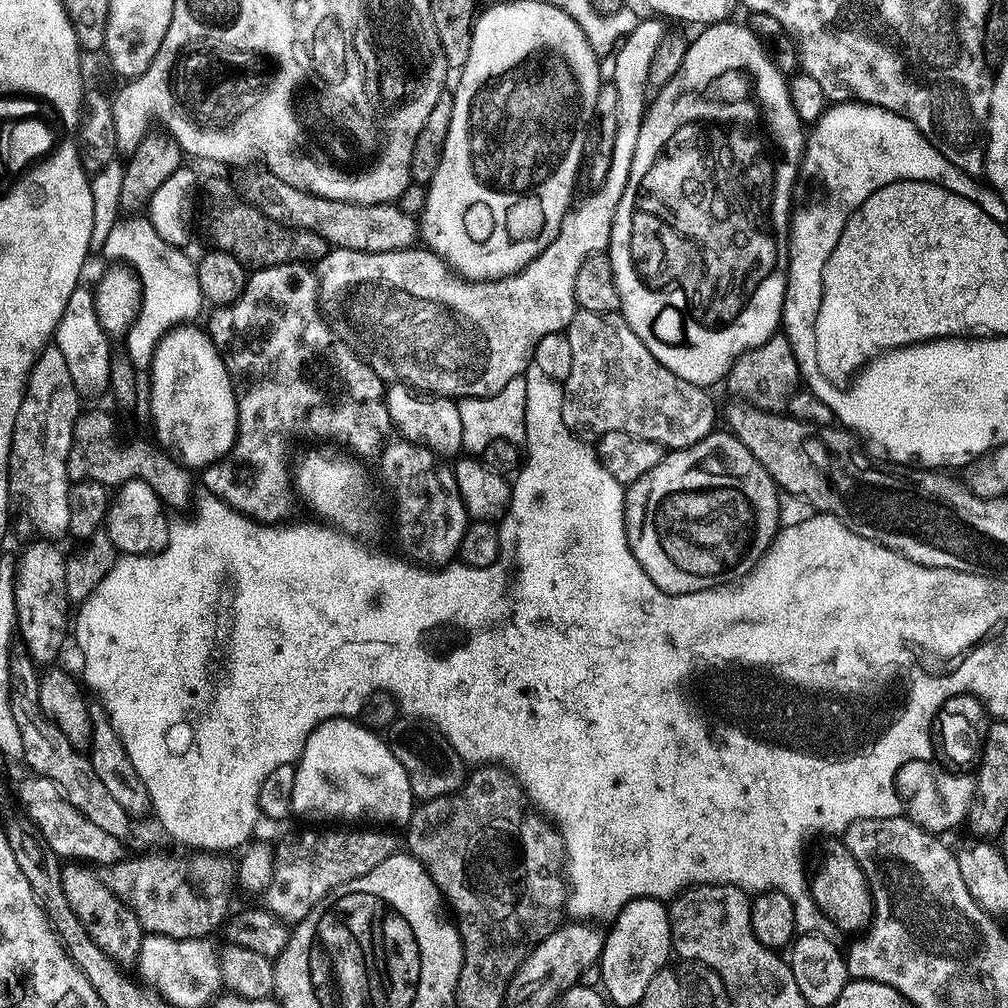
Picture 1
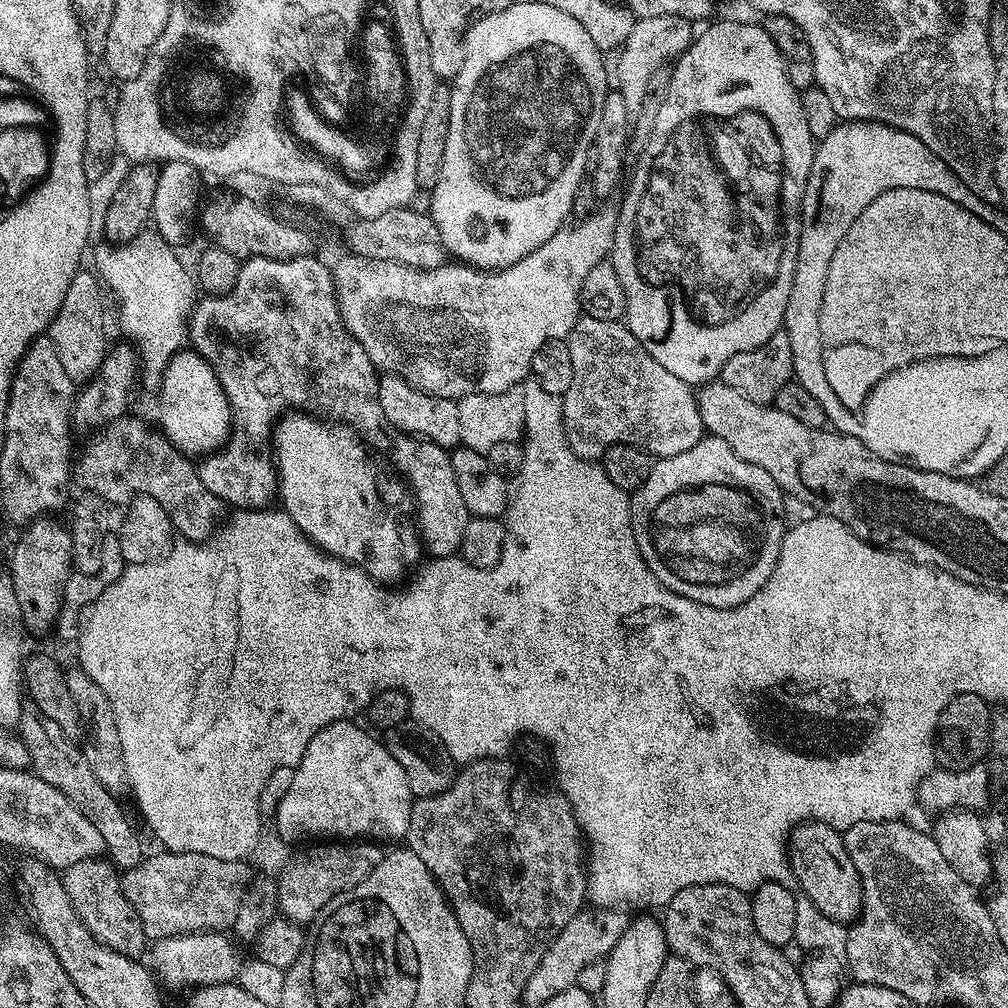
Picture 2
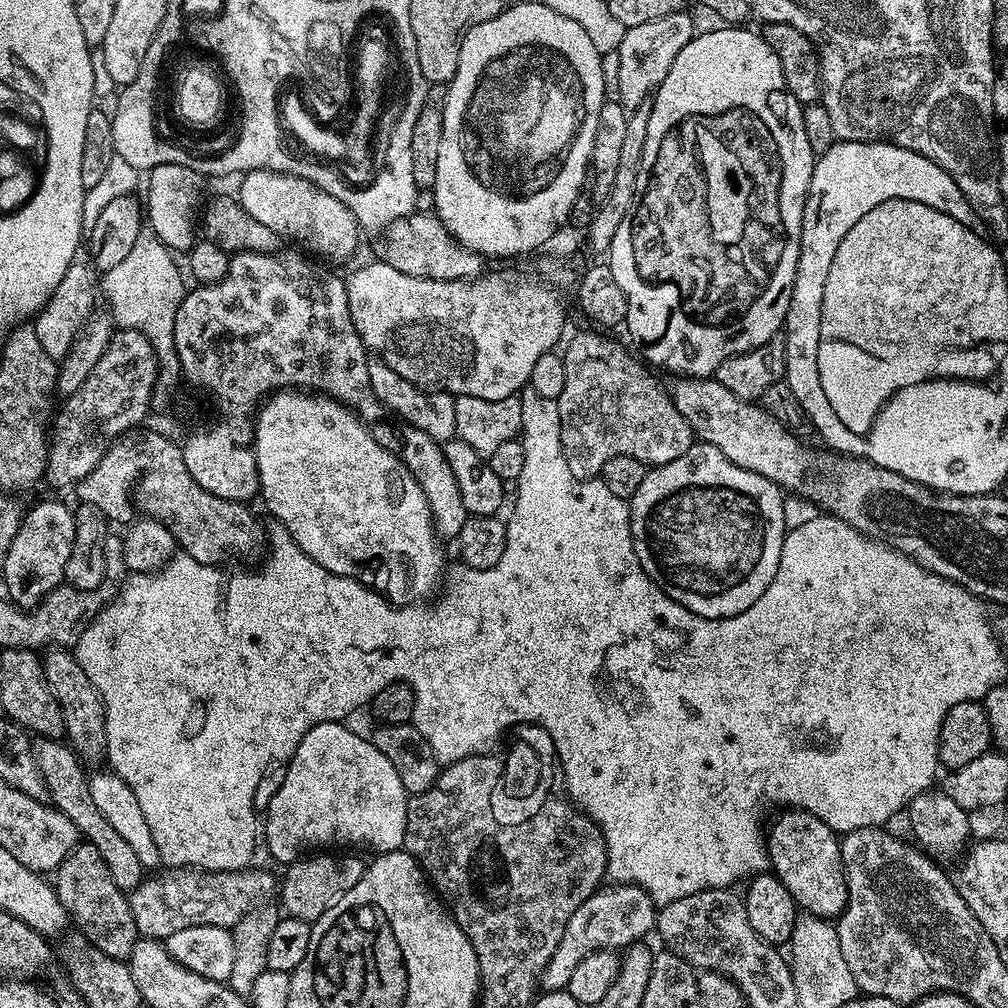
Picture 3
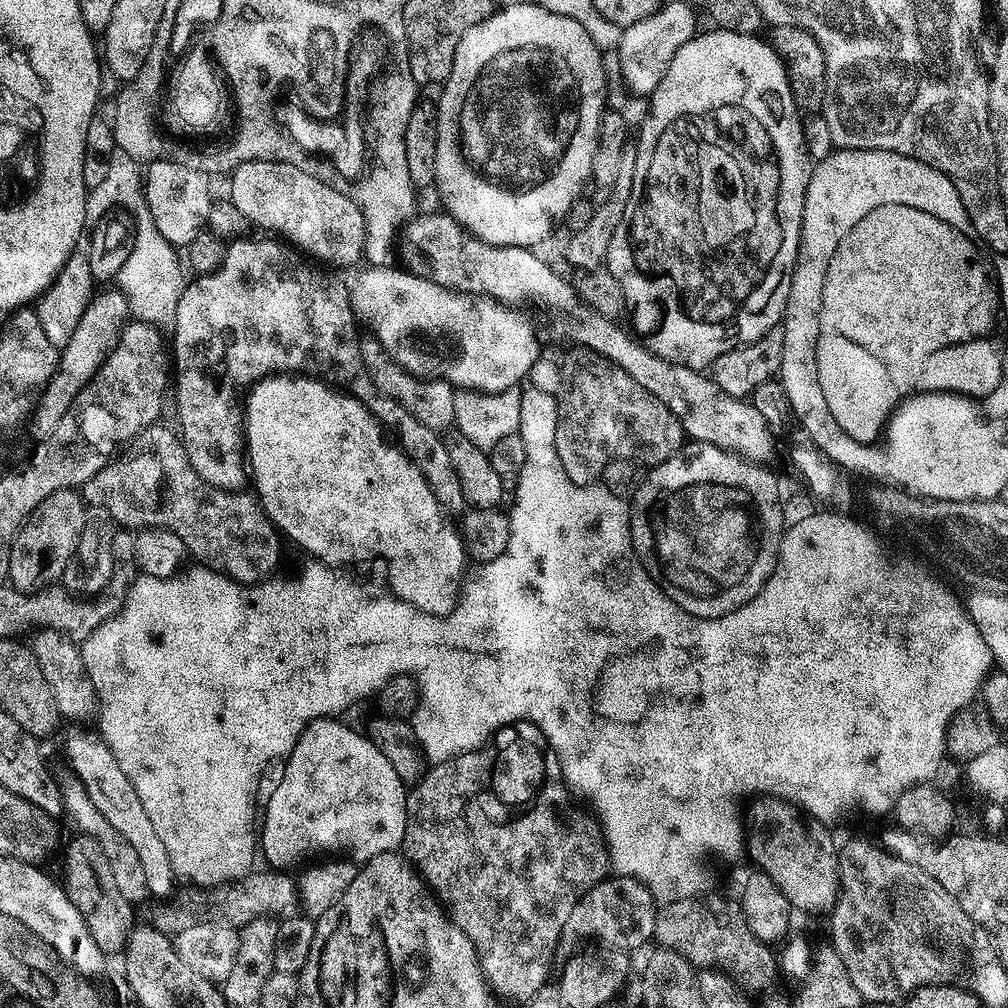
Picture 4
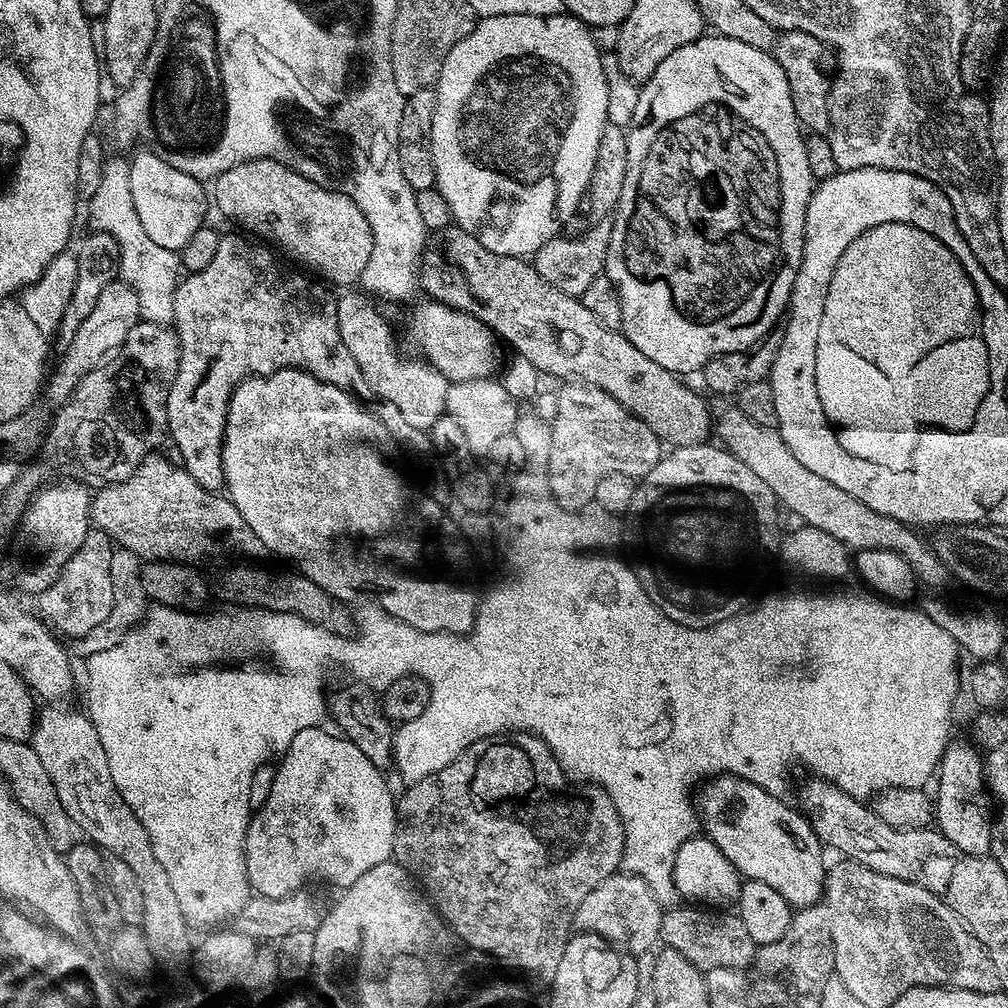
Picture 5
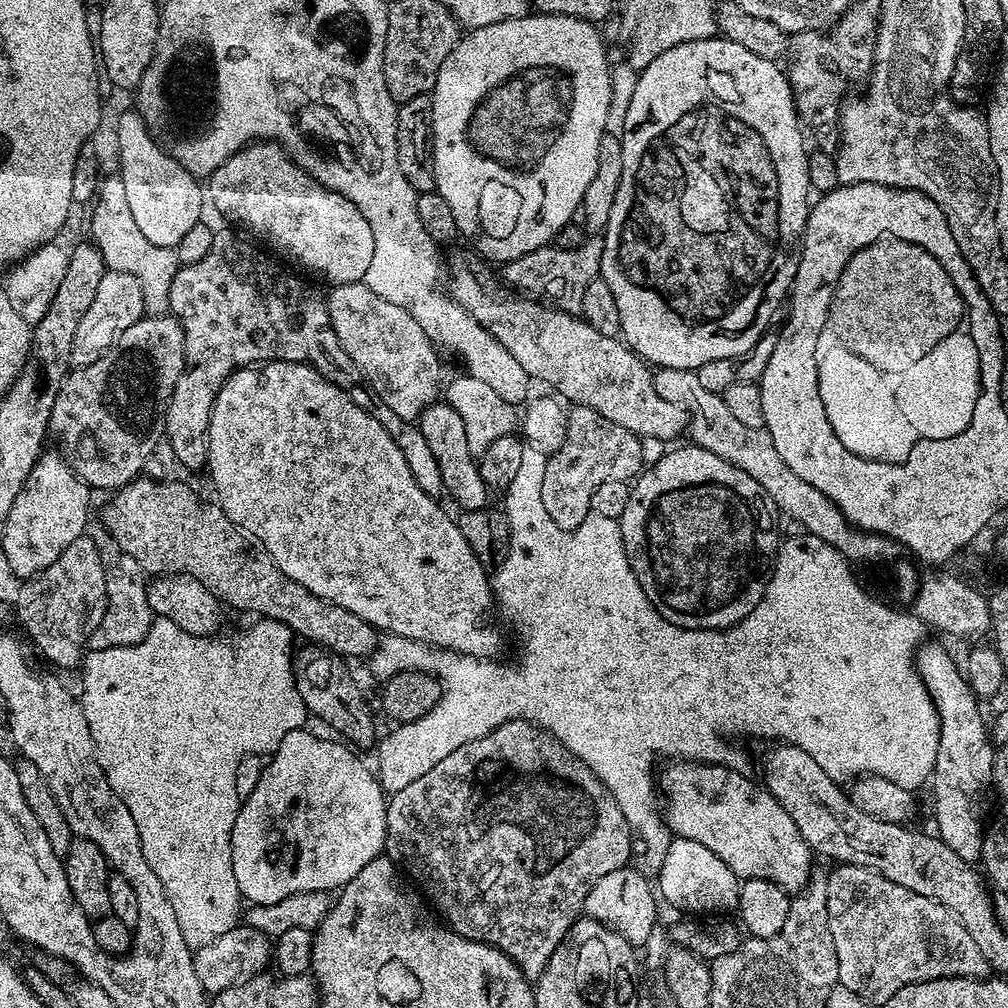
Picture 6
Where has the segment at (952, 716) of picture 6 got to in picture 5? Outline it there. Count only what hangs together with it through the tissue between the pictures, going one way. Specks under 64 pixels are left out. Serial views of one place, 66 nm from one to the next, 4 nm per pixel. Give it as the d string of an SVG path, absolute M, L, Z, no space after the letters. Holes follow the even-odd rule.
M949 739L934 780L935 827L960 850L975 856L989 855L992 850L994 807L984 778L984 761L981 749L971 739Z

